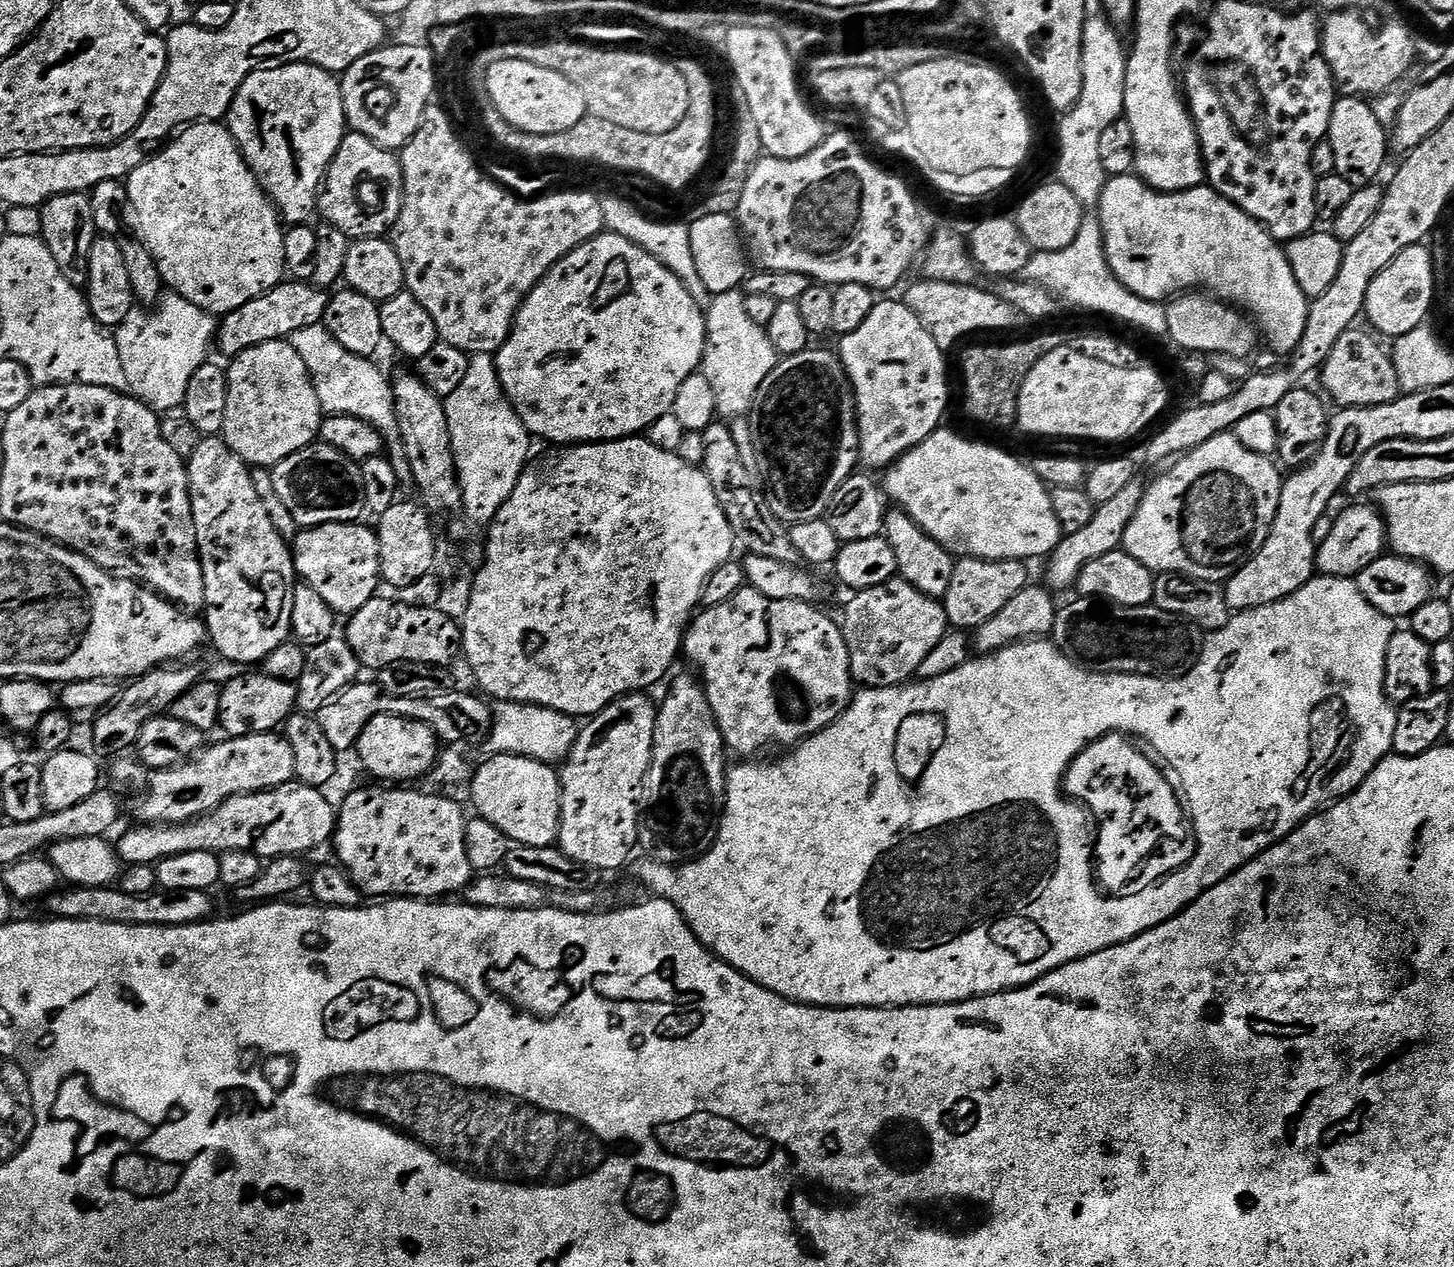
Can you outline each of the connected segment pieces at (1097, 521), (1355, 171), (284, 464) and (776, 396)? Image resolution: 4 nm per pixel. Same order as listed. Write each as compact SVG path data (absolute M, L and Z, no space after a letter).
M1137 478L1126 482L1124 489L1115 498L1110 498L1110 502L1102 502L1096 505L1094 519L1083 530L1077 530L1074 534L1064 536L1061 539L1058 547L1052 551L1051 556L1047 557L1046 560L1046 564L1048 564L1048 581L1046 584L1049 589L1071 589L1076 583L1078 574L1082 574L1086 562L1094 562L1094 558L1102 558L1102 554L1115 552L1123 545L1126 526L1130 526L1130 522L1134 522L1136 508L1144 497L1146 484L1142 480Z
M1340 96L1337 99L1326 142L1334 150L1336 173L1357 186L1373 183L1390 153L1390 136L1386 127L1378 122L1371 103L1358 96Z
M313 442L275 464L271 473L278 498L282 498L286 510L294 514L301 529L323 524L354 524L365 519L366 482L362 482L360 464L342 454L342 450L334 450L334 446Z
M815 346L793 356L783 357L770 370L766 382L752 400L750 423L754 434L754 454L758 462L758 480L770 510L785 526L814 522L827 513L830 498L861 463L860 435L856 421L856 399L839 355L823 352Z

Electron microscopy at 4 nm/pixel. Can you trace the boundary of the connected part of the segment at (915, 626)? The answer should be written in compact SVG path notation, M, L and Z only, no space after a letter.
M897 578L882 586L855 593L851 598L853 600L844 608L842 627L846 650L850 654L852 679L857 685L866 688L897 688L899 684L909 683L934 646L950 631L943 603L914 590L914 586L905 580Z

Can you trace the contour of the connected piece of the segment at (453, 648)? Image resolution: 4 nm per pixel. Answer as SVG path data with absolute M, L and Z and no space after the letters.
M373 598L362 606L362 610L351 613L347 617L348 633L346 639L354 654L365 669L379 670L391 664L439 664L451 665L451 660L458 656L462 648L462 628L456 624L440 608L415 608L392 600Z

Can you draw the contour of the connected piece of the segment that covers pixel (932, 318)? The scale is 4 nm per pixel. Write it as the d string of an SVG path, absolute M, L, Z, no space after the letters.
M920 278L917 284L908 288L908 293L902 296L911 312L916 315L930 330L930 338L938 342L938 346L951 350L963 336L971 332L1000 332L1003 328L1012 328L1022 320L1016 307L1007 304L995 291L983 292L972 284L951 284L945 280L930 280Z

